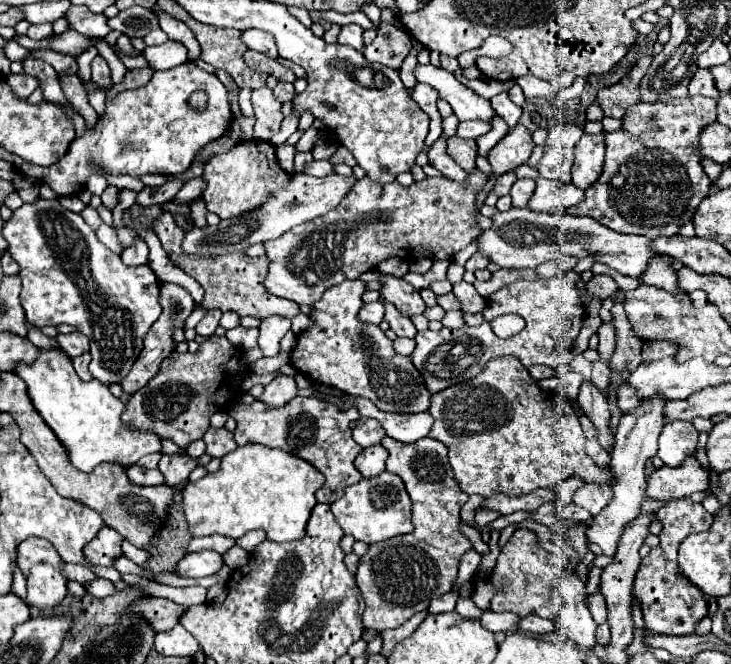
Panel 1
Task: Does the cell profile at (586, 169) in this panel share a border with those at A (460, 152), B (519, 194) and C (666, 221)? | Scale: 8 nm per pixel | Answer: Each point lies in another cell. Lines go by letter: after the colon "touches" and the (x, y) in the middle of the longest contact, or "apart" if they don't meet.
A: apart
B: apart
C: touches (603, 164)

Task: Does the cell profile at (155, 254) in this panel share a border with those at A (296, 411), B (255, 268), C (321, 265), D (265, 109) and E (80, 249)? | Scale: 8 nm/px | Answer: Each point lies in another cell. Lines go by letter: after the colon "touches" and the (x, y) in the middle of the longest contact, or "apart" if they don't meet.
A: apart
B: touches (178, 266)
C: apart
D: apart
E: touches (153, 272)

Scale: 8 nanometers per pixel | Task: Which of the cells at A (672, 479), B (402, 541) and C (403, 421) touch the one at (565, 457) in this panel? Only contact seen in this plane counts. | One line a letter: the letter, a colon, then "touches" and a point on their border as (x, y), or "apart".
A: apart
B: touches (450, 464)
C: touches (432, 423)

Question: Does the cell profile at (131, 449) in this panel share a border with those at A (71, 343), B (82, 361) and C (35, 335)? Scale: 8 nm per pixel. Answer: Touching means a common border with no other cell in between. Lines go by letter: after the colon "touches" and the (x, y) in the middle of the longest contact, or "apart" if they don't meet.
A: touches (65, 352)
B: touches (77, 374)
C: touches (48, 347)

